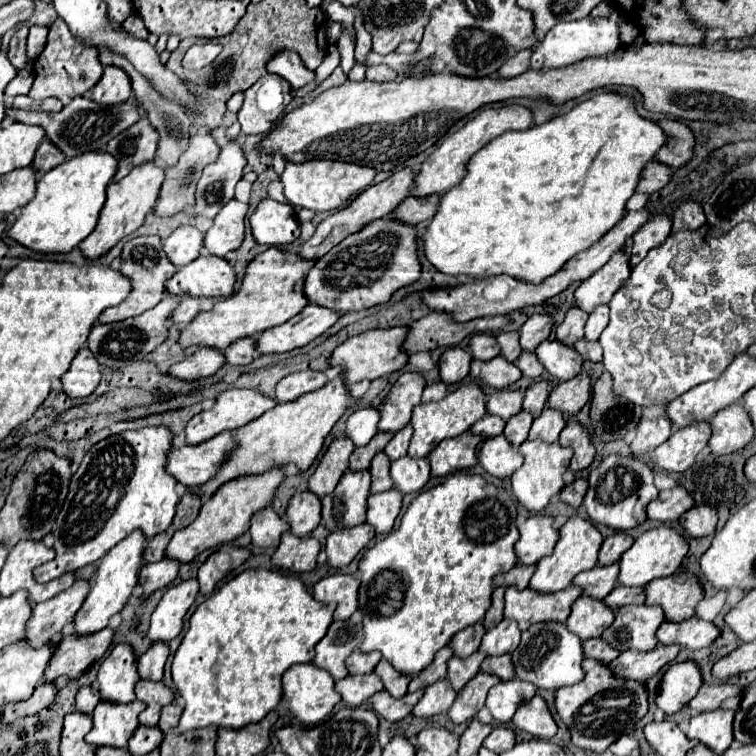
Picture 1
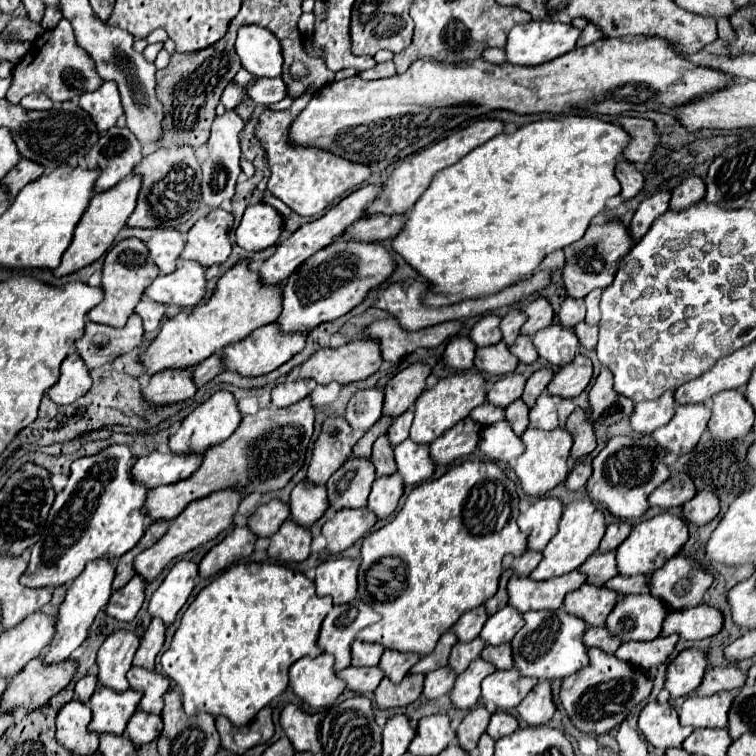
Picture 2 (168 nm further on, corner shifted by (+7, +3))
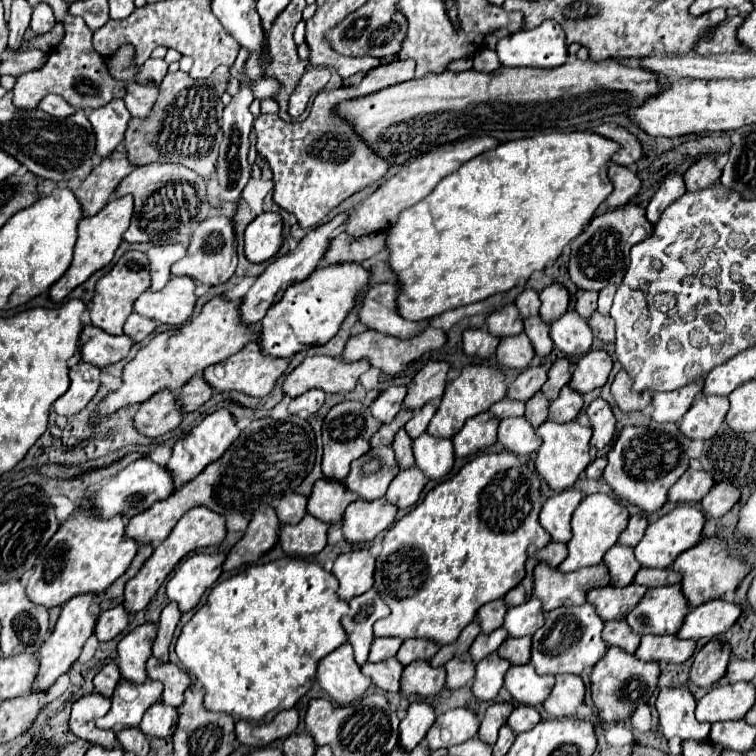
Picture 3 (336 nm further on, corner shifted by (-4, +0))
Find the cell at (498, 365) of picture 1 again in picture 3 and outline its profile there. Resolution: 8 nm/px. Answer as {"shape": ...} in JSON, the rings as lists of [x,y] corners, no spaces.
{"shape":[[[525,333],[503,337],[495,353],[497,363],[501,367],[511,367],[511,369],[525,369],[531,363],[533,355],[535,351]]]}

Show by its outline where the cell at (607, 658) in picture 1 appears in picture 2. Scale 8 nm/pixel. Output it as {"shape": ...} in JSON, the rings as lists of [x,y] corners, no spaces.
{"shape":[[[600,626],[600,628],[588,628],[586,630],[586,634],[584,634],[584,646],[586,648],[596,646],[596,648],[606,650],[608,654],[614,654],[616,648],[620,646],[620,640],[614,638],[614,636],[610,636],[608,630],[604,626]]]}

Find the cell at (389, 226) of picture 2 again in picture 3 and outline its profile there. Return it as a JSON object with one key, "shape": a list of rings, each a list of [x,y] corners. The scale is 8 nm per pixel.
{"shape":[[[345,231],[331,235],[329,247],[323,255],[323,265],[335,263],[361,263],[385,247],[385,233],[369,233],[351,237]]]}

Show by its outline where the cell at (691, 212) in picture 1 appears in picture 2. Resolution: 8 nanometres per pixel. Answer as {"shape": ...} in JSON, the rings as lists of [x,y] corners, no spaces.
{"shape":[[[688,178],[684,180],[674,192],[672,192],[672,198],[670,198],[670,208],[672,210],[684,210],[684,208],[690,208],[692,204],[700,202],[706,194],[706,186],[702,182],[702,178]]]}

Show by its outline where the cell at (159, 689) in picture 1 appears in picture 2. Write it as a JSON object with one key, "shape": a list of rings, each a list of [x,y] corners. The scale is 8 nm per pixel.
{"shape":[[[130,668],[128,682],[132,690],[142,692],[140,710],[148,714],[160,714],[162,712],[162,696],[168,692],[168,678],[144,668]]]}

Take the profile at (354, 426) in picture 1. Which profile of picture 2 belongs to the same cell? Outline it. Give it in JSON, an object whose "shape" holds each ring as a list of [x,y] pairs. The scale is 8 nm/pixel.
{"shape":[[[378,388],[358,390],[348,402],[344,418],[352,424],[352,428],[368,432],[368,428],[382,416],[382,402],[384,394]]]}

